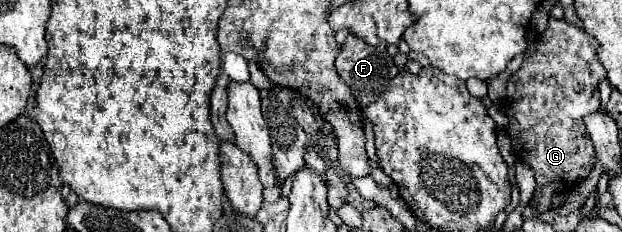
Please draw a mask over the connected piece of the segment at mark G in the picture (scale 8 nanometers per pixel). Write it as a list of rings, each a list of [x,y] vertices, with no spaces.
[[[549,18],[547,30],[539,36],[537,50],[533,54],[525,54],[521,68],[509,78],[507,82],[507,96],[505,96],[505,110],[507,110],[507,134],[511,138],[513,150],[519,160],[527,160],[527,164],[535,170],[535,194],[531,198],[533,208],[543,214],[551,210],[551,198],[555,192],[569,190],[573,184],[585,180],[595,164],[593,144],[587,136],[587,128],[583,116],[593,114],[599,110],[599,82],[605,80],[605,68],[597,58],[597,40],[591,38],[585,30],[569,24],[567,20]]]

